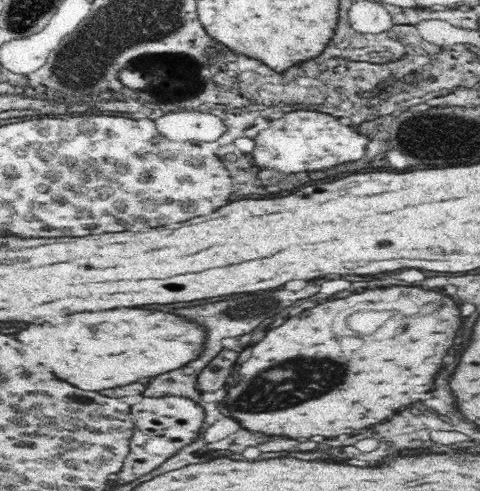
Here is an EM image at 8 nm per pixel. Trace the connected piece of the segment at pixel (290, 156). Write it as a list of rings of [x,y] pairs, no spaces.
[[[296,110],[272,116],[270,126],[261,130],[248,146],[252,150],[252,163],[261,168],[282,172],[314,172],[332,166],[360,160],[366,152],[368,138],[358,134],[354,125],[340,123],[340,119],[322,111]]]

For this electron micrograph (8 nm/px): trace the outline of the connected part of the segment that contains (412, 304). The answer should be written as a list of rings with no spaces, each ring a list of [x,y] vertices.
[[[390,286],[390,288],[374,288],[364,290],[360,294],[352,294],[346,298],[330,300],[326,304],[318,304],[310,310],[306,310],[302,316],[286,320],[282,326],[270,330],[264,340],[254,344],[252,356],[241,364],[240,370],[234,372],[233,379],[227,385],[227,395],[223,400],[225,412],[236,419],[240,426],[252,432],[264,432],[268,436],[288,436],[288,438],[310,438],[310,436],[326,436],[334,438],[340,434],[356,434],[360,428],[368,428],[370,424],[384,422],[390,418],[398,408],[414,404],[418,400],[424,400],[426,392],[434,388],[434,376],[442,368],[442,360],[452,348],[452,340],[456,340],[456,330],[462,326],[462,316],[458,302],[454,302],[450,296],[436,292],[436,290],[424,290],[418,286]]]

